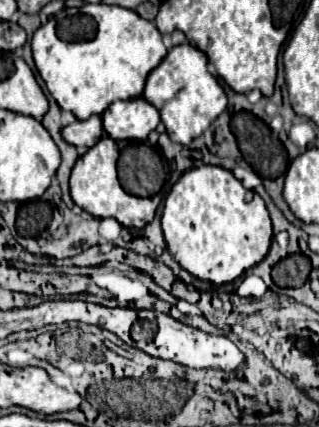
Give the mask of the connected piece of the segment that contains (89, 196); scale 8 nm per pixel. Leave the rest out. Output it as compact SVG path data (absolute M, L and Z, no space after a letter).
M101 137L97 145L93 145L85 155L81 155L71 171L71 197L81 209L89 211L97 219L113 217L127 229L143 229L155 217L155 209L159 207L161 197L155 195L155 197L141 199L129 195L119 185L117 179L117 155L119 155L117 143L111 137Z

